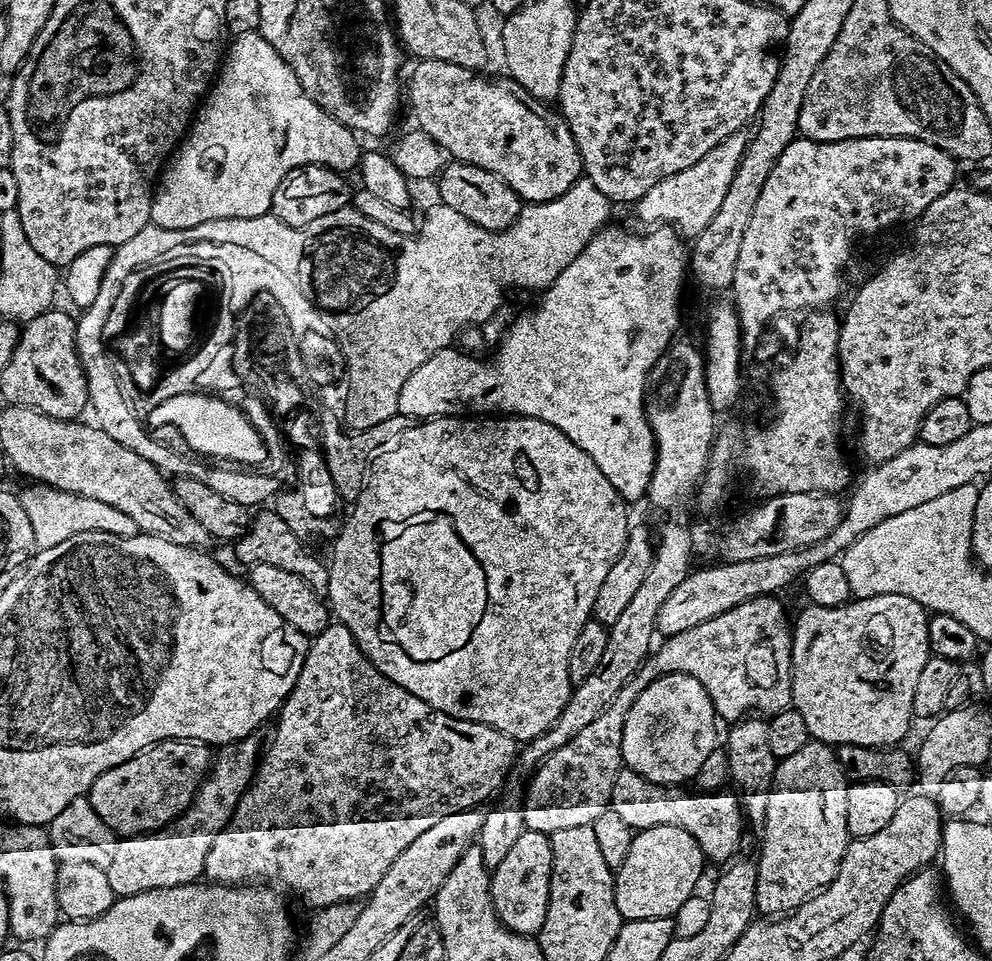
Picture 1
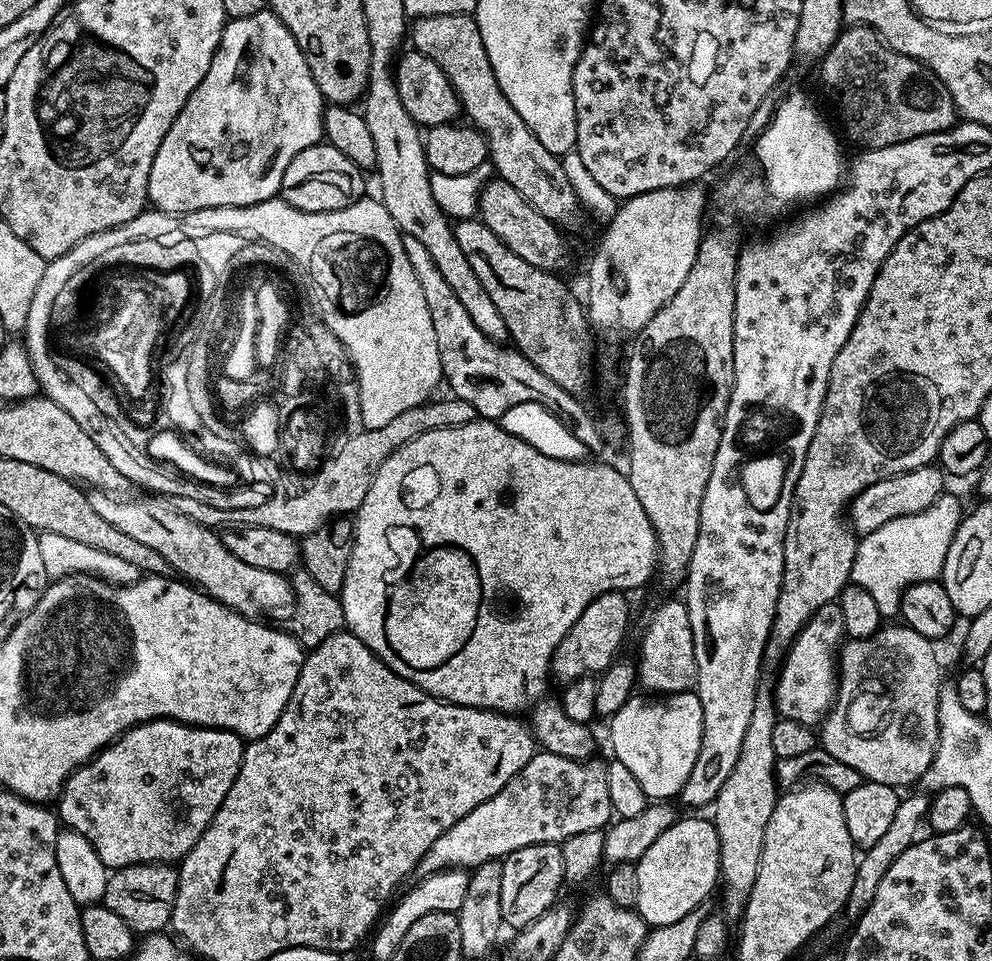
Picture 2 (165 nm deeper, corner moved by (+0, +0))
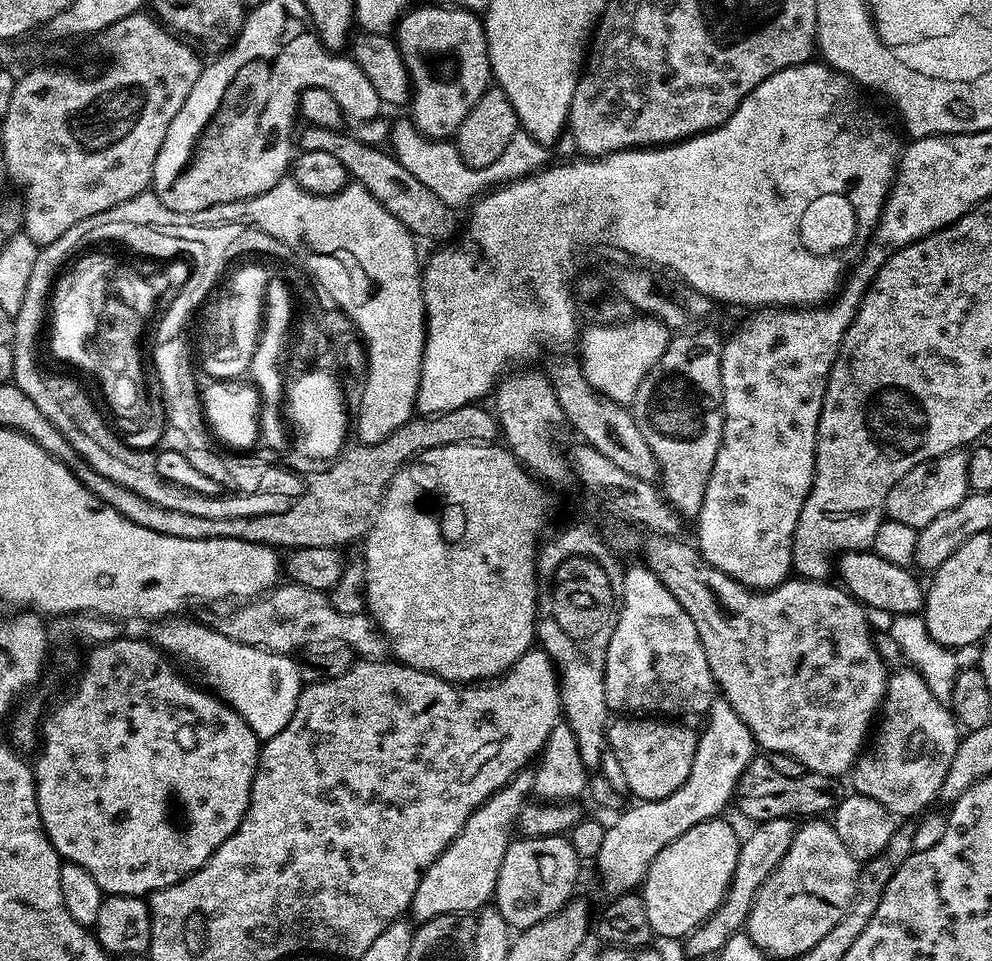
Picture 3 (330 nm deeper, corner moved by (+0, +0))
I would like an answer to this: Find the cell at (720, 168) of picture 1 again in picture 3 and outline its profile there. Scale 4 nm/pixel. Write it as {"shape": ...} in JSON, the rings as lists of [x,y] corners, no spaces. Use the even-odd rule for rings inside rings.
{"shape":[[[647,314],[614,324],[595,323],[585,332],[583,329],[578,340],[584,376],[590,382],[593,392],[604,399],[613,400],[615,404],[631,405],[646,374],[650,374],[662,354],[666,354],[670,330],[655,316]]]}

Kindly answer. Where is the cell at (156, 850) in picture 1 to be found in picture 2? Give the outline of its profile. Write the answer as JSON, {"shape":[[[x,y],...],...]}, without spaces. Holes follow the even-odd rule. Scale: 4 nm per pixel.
{"shape":[[[135,864],[117,868],[106,882],[102,903],[125,920],[133,933],[156,934],[169,927],[178,894],[179,871],[172,864]]]}

